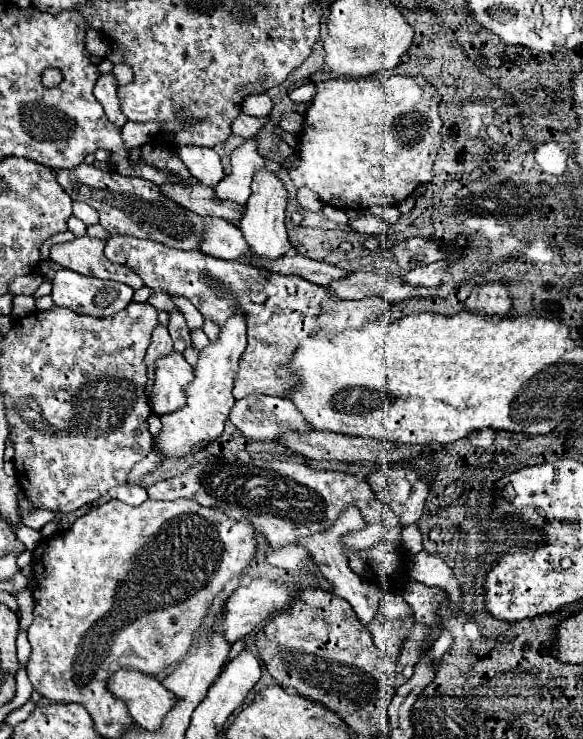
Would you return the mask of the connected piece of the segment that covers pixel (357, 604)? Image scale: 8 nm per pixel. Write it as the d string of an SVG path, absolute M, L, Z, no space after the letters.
M352 505L352 507L346 507L346 511L334 521L334 527L328 527L326 531L320 531L320 533L314 533L314 535L308 535L308 537L300 537L296 541L296 545L302 545L302 547L306 547L312 553L314 559L318 561L318 565L320 565L322 575L330 581L332 593L342 597L344 601L348 601L352 605L352 609L356 611L358 619L366 625L366 623L370 623L374 619L374 615L378 611L378 605L380 605L380 599L384 597L384 591L374 582L372 584L370 581L364 580L350 569L347 556L342 555L342 547L338 543L342 533L346 533L350 529L360 529L364 525L366 525L366 521L364 521L362 511Z

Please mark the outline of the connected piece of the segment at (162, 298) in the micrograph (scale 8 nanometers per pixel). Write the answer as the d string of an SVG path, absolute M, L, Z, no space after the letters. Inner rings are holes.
M152 289L152 295L150 295L148 303L150 303L152 307L156 307L156 309L164 309L164 311L172 311L172 309L176 309L176 305L172 303L172 297L170 297L166 291L162 291L162 289Z

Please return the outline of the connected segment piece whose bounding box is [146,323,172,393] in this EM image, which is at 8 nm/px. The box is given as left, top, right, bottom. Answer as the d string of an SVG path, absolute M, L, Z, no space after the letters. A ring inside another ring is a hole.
M158 323L152 331L152 343L146 351L146 367L148 367L148 387L146 391L150 393L150 385L154 383L154 359L158 359L158 355L168 355L172 351L172 339L170 333L166 329L166 325Z

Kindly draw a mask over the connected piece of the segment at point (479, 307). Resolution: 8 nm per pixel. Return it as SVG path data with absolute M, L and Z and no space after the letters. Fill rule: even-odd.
M484 283L476 287L466 299L466 311L474 311L480 315L508 315L512 307L512 299L502 283Z

